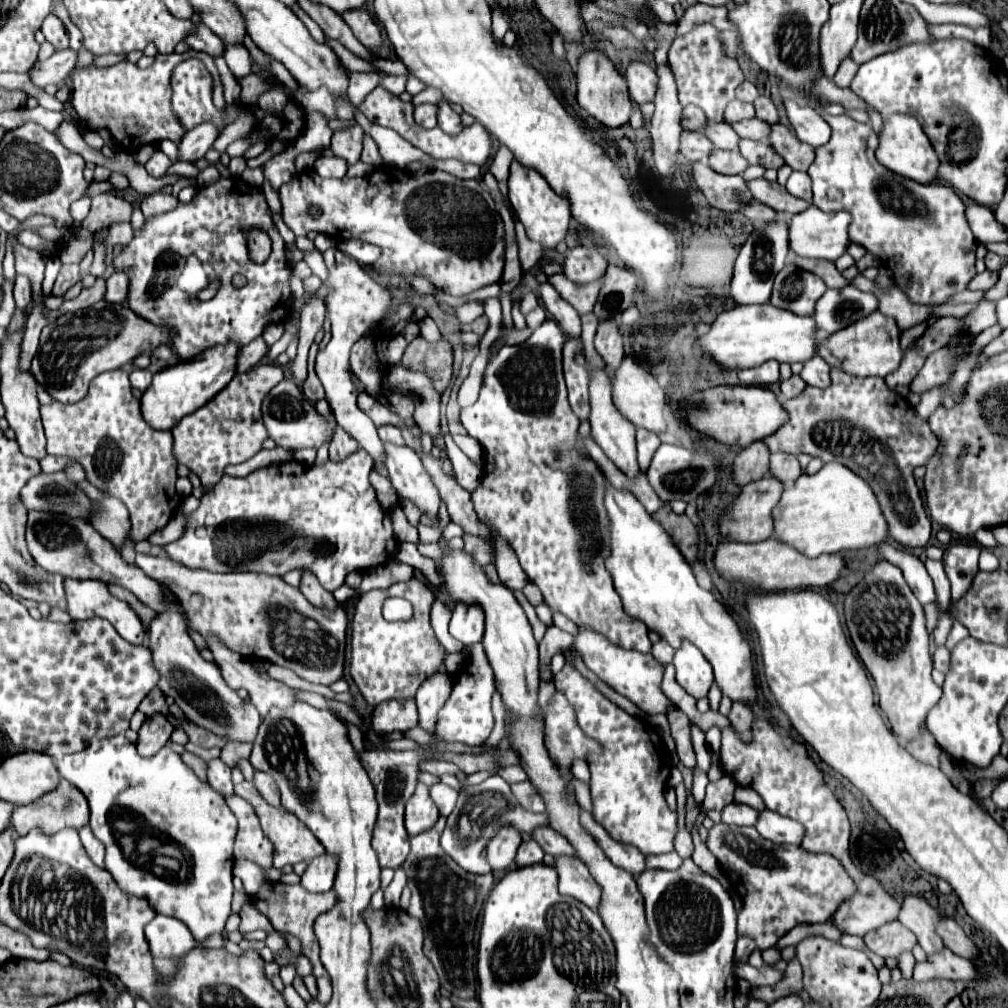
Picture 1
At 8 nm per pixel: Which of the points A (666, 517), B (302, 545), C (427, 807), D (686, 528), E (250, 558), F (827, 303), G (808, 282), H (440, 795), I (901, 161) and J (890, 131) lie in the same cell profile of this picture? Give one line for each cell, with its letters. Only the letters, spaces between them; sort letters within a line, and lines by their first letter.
A D
B E
C
F
G
H
I J

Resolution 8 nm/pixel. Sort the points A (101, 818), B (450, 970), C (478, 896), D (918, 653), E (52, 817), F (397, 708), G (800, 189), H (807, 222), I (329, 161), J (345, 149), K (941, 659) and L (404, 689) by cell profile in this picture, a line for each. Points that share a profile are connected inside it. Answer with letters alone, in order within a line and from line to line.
A
B C
D
E
F
G
H
I
J
K
L

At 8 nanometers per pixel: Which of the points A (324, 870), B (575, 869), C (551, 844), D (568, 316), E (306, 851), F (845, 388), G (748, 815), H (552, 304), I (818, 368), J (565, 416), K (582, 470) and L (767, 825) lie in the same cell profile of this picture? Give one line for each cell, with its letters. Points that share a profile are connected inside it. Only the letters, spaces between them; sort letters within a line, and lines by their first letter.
A
B
C
D H
E
F
G
I
J K
L

